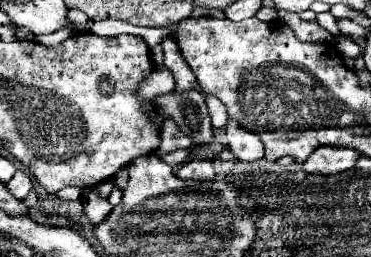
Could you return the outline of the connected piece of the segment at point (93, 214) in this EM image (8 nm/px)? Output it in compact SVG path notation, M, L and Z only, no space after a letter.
M85 188L85 190L81 192L81 202L83 202L83 206L85 206L85 216L87 216L89 222L93 222L93 224L103 222L105 216L111 212L111 204L109 204L105 198L101 198L95 188Z

